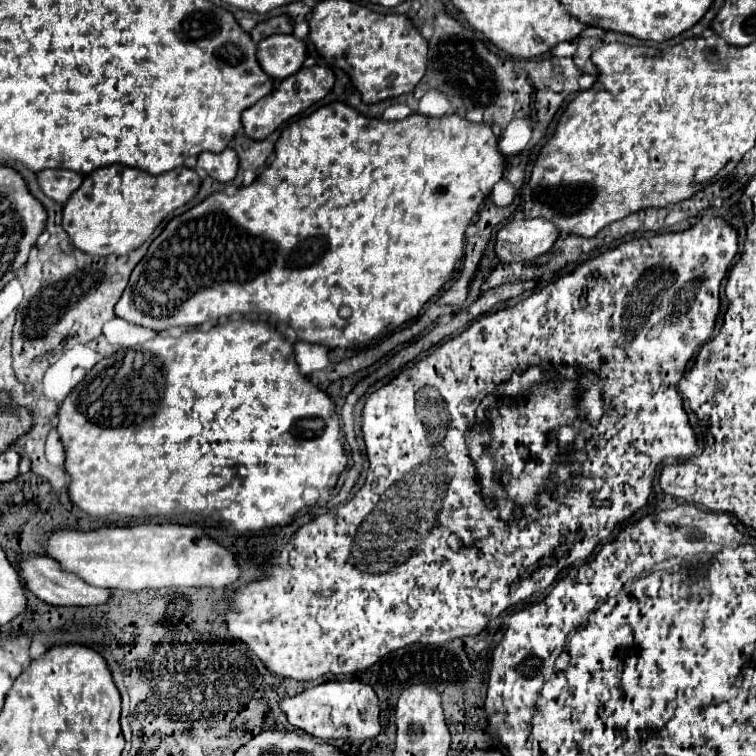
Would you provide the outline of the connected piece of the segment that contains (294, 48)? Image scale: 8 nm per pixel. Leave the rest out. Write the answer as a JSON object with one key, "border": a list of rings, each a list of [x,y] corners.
{"border":[[[272,35],[258,43],[258,63],[274,81],[282,81],[296,73],[306,59],[304,41],[294,35]]]}

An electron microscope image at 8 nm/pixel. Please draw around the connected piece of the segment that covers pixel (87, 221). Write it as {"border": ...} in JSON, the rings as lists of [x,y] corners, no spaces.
{"border":[[[124,165],[102,167],[86,175],[80,189],[76,189],[76,193],[72,193],[72,197],[66,201],[62,211],[64,213],[62,227],[70,235],[74,247],[88,255],[102,255],[102,257],[128,255],[132,249],[140,247],[154,233],[154,229],[162,223],[162,219],[168,213],[188,203],[198,193],[198,187],[200,187],[200,177],[194,169],[188,169],[188,167],[176,167],[162,175],[150,175],[150,173],[144,173],[142,169],[132,169]]]}

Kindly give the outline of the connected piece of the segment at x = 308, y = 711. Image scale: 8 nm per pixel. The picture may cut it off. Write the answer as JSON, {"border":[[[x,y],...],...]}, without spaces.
{"border":[[[328,681],[310,687],[294,697],[284,697],[280,701],[280,709],[286,713],[290,725],[326,743],[336,739],[376,739],[382,729],[378,697],[370,685],[360,681]]]}

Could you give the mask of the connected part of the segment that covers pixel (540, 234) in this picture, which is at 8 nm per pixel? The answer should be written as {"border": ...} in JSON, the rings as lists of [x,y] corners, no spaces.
{"border":[[[514,219],[496,233],[494,253],[502,263],[532,261],[556,241],[558,229],[546,219]]]}

